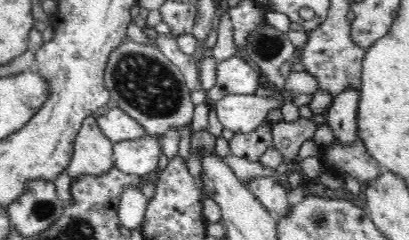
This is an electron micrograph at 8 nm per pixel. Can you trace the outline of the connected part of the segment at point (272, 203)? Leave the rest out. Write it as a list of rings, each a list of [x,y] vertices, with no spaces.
[[[246,177],[243,182],[269,213],[277,215],[285,210],[289,191],[280,186],[274,177]]]

